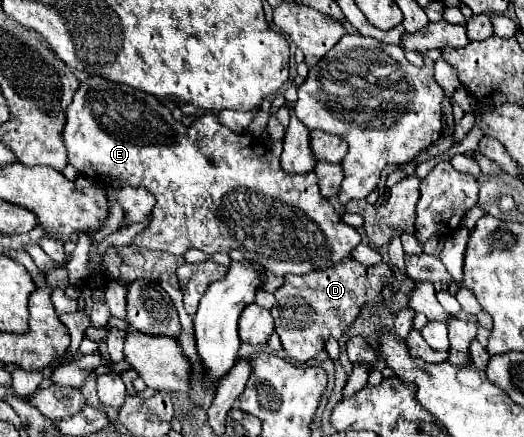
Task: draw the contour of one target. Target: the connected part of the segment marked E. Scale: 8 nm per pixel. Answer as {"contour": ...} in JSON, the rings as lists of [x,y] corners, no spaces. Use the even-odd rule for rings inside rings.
{"contour":[[[87,77],[77,93],[73,95],[73,101],[67,109],[67,121],[65,121],[65,127],[63,127],[63,141],[65,141],[65,147],[67,147],[67,159],[69,163],[77,169],[79,175],[87,175],[89,179],[93,179],[95,183],[105,183],[109,181],[111,185],[123,185],[123,187],[145,187],[149,189],[157,203],[151,211],[151,225],[141,231],[135,239],[133,239],[133,247],[135,249],[161,249],[161,251],[167,251],[171,255],[177,255],[177,257],[183,257],[189,249],[199,249],[203,251],[207,257],[215,255],[215,253],[229,253],[231,247],[233,249],[239,249],[243,251],[245,259],[249,259],[251,263],[263,267],[263,275],[275,275],[275,277],[285,277],[289,273],[309,273],[309,271],[315,271],[315,269],[329,269],[333,267],[335,263],[339,263],[341,259],[349,257],[351,249],[357,247],[357,231],[349,225],[345,225],[341,221],[341,217],[335,213],[333,205],[321,197],[319,193],[319,187],[317,187],[317,179],[315,179],[315,173],[307,173],[307,175],[299,175],[299,177],[287,177],[283,171],[281,171],[281,165],[279,165],[279,157],[275,157],[271,151],[267,151],[267,145],[259,143],[261,139],[253,137],[251,133],[233,133],[229,127],[225,127],[213,113],[205,113],[203,117],[197,117],[191,125],[185,125],[183,121],[175,119],[171,109],[167,105],[163,105],[157,97],[149,95],[149,93],[141,93],[139,89],[133,89],[129,85],[121,85],[121,83],[113,83],[113,81],[107,81],[103,77]]]}

